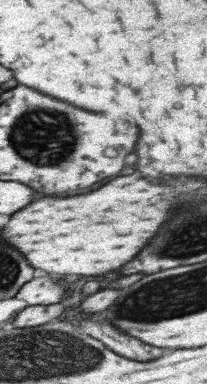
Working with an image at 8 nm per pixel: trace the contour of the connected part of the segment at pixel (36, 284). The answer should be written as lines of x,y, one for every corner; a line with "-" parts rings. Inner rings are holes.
42,276
42,278
32,278
30,282
26,282
18,290
16,298
24,300
28,306
50,306
62,300
66,288
68,288
66,280
54,280
54,278

